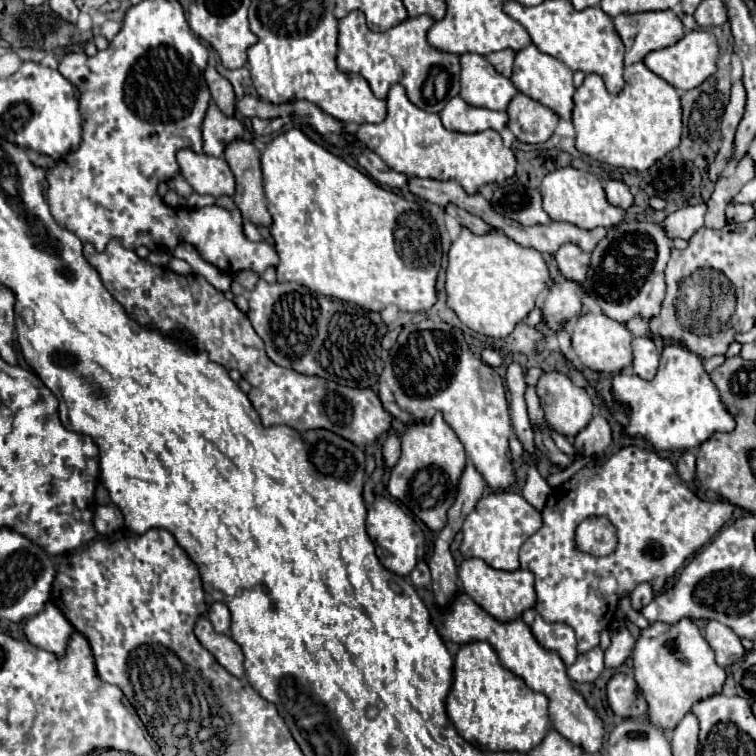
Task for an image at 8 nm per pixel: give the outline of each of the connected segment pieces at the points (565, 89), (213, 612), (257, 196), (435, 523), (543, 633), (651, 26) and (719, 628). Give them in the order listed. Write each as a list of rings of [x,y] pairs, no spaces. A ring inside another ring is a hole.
[[[528,44],[526,48],[516,52],[512,84],[522,94],[538,100],[540,104],[544,104],[548,108],[552,108],[560,118],[570,118],[572,116],[572,94],[576,90],[574,84],[572,84],[572,70],[564,62],[540,52],[534,44]]]
[[[214,602],[214,604],[210,606],[208,618],[210,618],[210,622],[212,622],[212,626],[214,626],[216,632],[228,632],[228,630],[230,630],[230,620],[232,620],[232,616],[230,616],[228,606],[224,606],[222,602]]]
[[[234,140],[226,144],[224,158],[236,176],[234,202],[242,216],[252,224],[270,226],[272,218],[266,210],[266,196],[262,190],[262,170],[260,170],[260,150],[246,140]]]
[[[440,412],[430,422],[414,422],[406,426],[400,436],[402,454],[398,464],[390,470],[388,494],[404,504],[414,516],[418,516],[430,530],[438,532],[448,522],[448,510],[456,500],[458,482],[466,466],[466,452],[456,432],[446,424]]]
[[[534,608],[524,610],[522,614],[524,622],[530,626],[536,640],[548,648],[556,650],[566,666],[570,666],[576,660],[576,634],[574,630],[564,622],[546,622]]]
[[[672,10],[620,14],[614,26],[626,46],[624,64],[640,62],[648,52],[676,44],[684,36],[684,26]]]
[[[710,620],[706,626],[706,640],[716,654],[716,662],[720,666],[730,666],[744,656],[744,648],[740,638],[734,634],[732,628],[720,624],[718,620]]]

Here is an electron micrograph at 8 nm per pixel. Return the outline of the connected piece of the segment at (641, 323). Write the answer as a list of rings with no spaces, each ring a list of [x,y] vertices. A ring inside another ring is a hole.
[[[634,316],[630,322],[626,322],[626,326],[634,332],[634,336],[646,336],[646,332],[648,332],[648,320],[644,320],[640,316]]]

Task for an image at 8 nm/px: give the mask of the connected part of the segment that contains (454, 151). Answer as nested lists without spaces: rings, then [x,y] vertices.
[[[394,84],[388,90],[386,102],[386,120],[378,124],[360,124],[356,138],[364,142],[372,152],[376,152],[392,170],[420,178],[454,178],[468,194],[478,192],[482,184],[502,182],[514,174],[514,152],[502,144],[502,138],[496,130],[484,130],[474,134],[446,130],[440,122],[440,116],[414,106],[400,84]]]

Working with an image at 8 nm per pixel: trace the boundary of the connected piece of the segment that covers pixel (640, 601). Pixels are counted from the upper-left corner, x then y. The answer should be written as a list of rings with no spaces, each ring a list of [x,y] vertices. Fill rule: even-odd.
[[[642,582],[642,584],[638,584],[638,586],[634,588],[634,592],[632,592],[632,606],[634,606],[636,610],[640,610],[640,608],[646,606],[652,598],[654,598],[654,588],[652,588],[648,582]]]

